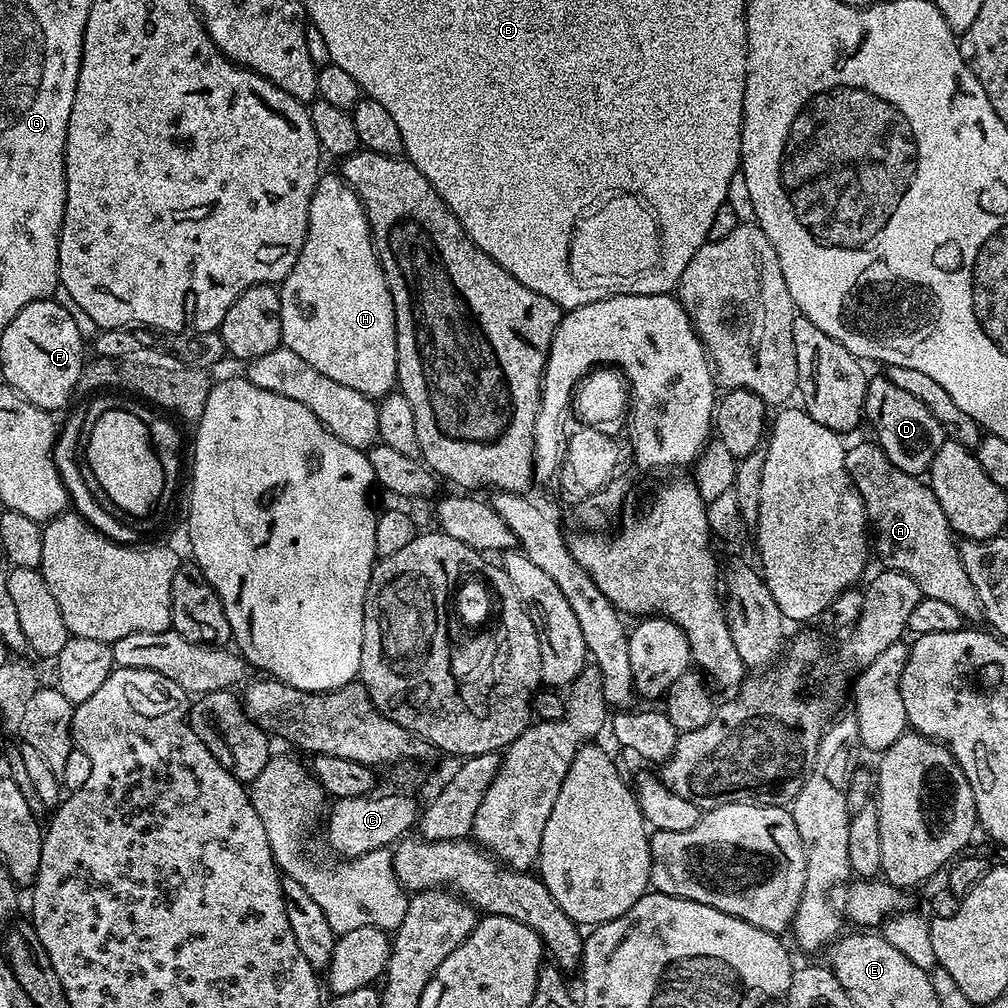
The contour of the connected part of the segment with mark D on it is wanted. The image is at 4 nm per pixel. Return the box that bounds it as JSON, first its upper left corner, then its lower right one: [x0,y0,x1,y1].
[864,374,946,476]

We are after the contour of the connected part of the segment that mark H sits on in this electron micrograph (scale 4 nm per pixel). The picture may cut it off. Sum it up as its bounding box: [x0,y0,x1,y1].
[279,175,397,398]

